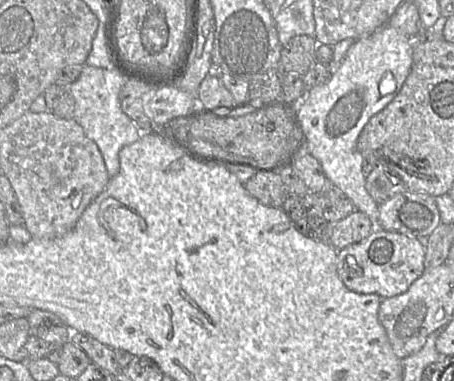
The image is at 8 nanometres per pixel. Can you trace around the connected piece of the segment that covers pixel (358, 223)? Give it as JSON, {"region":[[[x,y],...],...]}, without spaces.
{"region":[[[354,210],[346,218],[332,225],[331,245],[343,249],[351,244],[359,243],[376,229],[367,215]]]}

